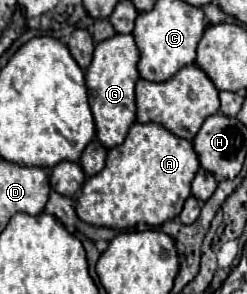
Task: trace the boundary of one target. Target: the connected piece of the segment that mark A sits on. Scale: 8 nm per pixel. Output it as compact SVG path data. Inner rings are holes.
M133 123L125 141L109 149L103 171L83 183L75 213L81 221L95 227L121 231L139 223L159 227L181 213L197 171L199 165L191 141L175 137L157 123Z

